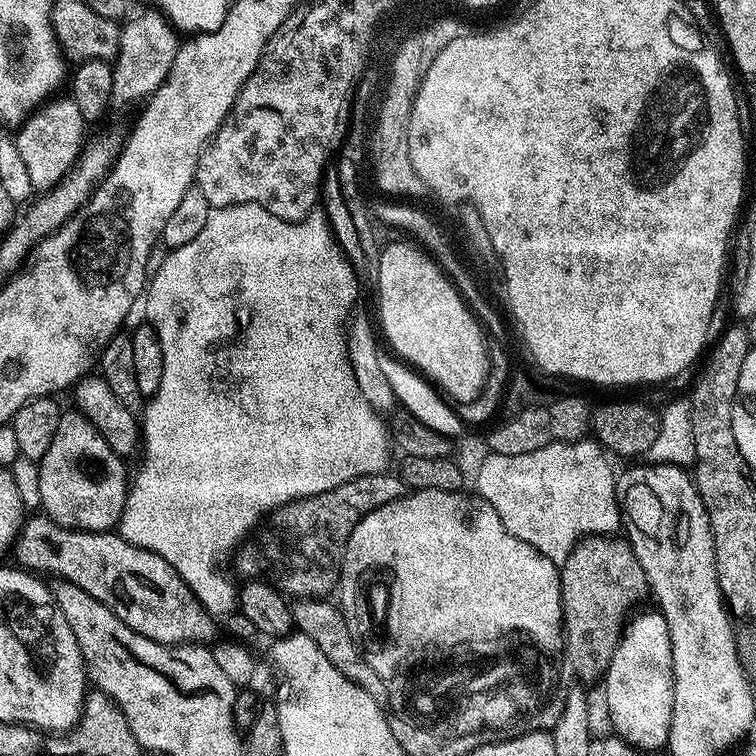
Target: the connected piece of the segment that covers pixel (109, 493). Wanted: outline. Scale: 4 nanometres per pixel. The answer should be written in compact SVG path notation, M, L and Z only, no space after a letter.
M79 410L61 411L58 418L58 431L50 441L50 450L38 461L42 478L42 502L40 508L43 515L63 528L79 528L81 532L111 532L119 525L120 515L126 506L130 487L130 472L124 469L125 461L98 434L98 430Z

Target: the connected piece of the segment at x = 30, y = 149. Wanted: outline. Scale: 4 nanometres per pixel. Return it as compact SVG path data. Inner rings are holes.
M71 98L64 100L49 99L40 105L23 124L19 125L14 139L22 154L26 171L30 173L33 189L52 190L71 172L79 160L85 147L84 128L86 121L82 118L82 110Z

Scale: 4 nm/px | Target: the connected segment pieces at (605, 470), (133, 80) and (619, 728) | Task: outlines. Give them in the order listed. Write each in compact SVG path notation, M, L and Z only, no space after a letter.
M585 438L579 441L564 441L562 443L554 443L550 446L541 448L540 450L532 450L527 454L506 455L498 454L497 452L487 453L485 460L480 466L479 481L477 488L477 495L480 495L484 501L490 502L490 506L497 511L498 516L502 519L502 524L510 534L514 534L520 541L526 542L527 545L534 546L539 553L544 557L549 558L552 564L557 566L564 564L569 554L573 552L576 545L583 539L593 536L607 537L615 535L616 530L620 530L621 515L618 503L616 501L615 486L616 486L616 472L612 470L610 464L611 459L605 452L601 445L590 438Z
M151 11L142 16L134 17L133 15L123 25L120 33L120 49L112 64L114 82L112 83L111 103L113 105L136 103L139 105L147 101L170 74L170 66L176 57L177 33L159 11Z
M659 610L635 616L625 623L624 632L614 650L614 658L610 658L608 671L602 677L602 685L604 684L604 700L608 703L608 716L612 719L611 731L627 744L632 744L635 748L645 748L652 754L655 753L655 748L663 749L667 745L671 732L671 716L674 714L675 680L670 630L667 629L666 618Z

